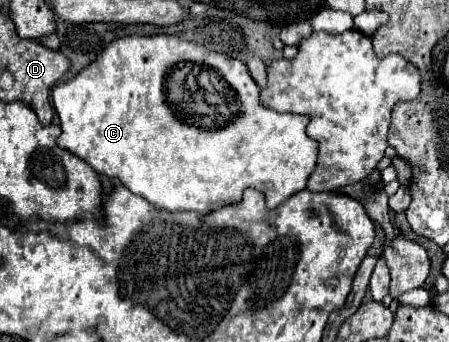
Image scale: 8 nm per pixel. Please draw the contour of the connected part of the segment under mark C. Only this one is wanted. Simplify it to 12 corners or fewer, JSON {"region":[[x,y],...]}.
{"region":[[165,34],[53,88],[57,146],[157,210],[305,190],[309,116]]}

